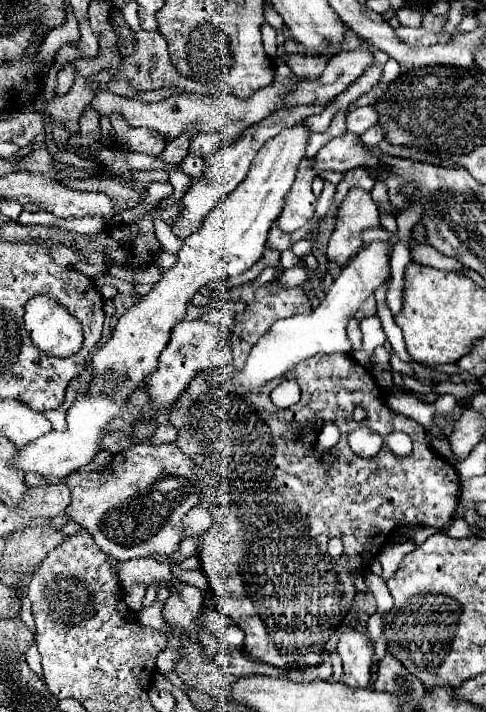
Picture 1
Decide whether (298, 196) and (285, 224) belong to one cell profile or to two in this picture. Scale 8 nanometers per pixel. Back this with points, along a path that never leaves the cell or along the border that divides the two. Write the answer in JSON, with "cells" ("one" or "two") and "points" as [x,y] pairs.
{"cells":"one","points":[[287,220]]}

